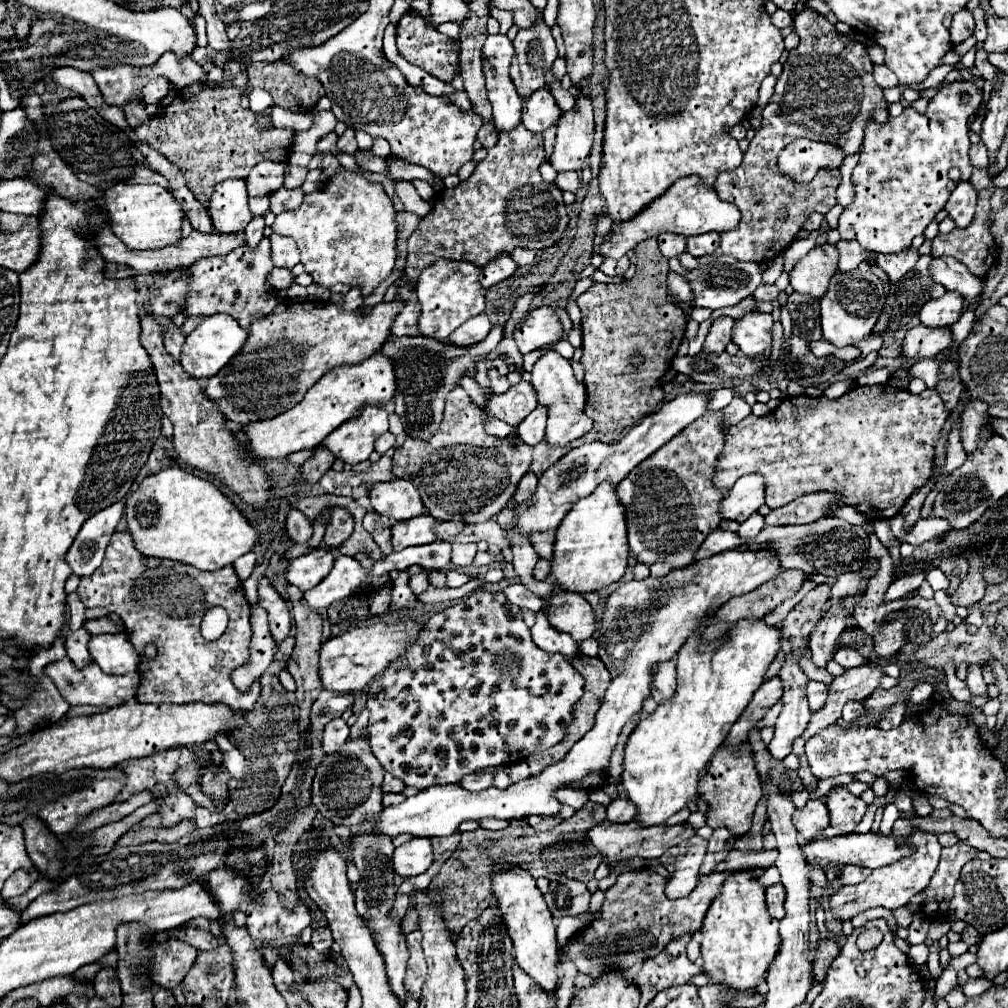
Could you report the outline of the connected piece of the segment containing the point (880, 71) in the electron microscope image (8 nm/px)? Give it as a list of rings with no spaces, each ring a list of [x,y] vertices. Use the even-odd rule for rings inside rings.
[[[885,64],[875,66],[875,70],[873,70],[873,78],[875,78],[875,82],[877,82],[881,88],[895,88],[895,86],[899,86],[895,74],[893,74]]]

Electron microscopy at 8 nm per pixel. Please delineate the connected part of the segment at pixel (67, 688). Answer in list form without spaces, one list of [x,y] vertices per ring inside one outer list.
[[[63,658],[51,666],[45,668],[45,674],[55,682],[57,690],[61,696],[71,704],[71,706],[81,706],[81,704],[93,704],[93,706],[119,706],[131,698],[135,698],[135,690],[139,688],[139,672],[127,672],[121,676],[109,676],[99,670],[99,666],[89,664],[83,670],[75,670],[71,666],[69,658]]]

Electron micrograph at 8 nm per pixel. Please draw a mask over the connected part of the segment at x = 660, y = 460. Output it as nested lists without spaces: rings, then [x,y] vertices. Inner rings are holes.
[[[733,398],[727,408],[705,414],[671,438],[663,448],[635,466],[617,486],[623,506],[627,506],[629,548],[637,562],[647,566],[669,562],[673,568],[693,564],[699,544],[721,522],[719,502],[727,496],[727,490],[719,490],[711,478],[717,454],[725,442],[725,428],[741,422],[749,414],[751,406],[743,398]]]

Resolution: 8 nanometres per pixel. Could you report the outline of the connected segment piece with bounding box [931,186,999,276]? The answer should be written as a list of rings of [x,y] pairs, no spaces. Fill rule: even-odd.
[[[989,186],[987,190],[983,190],[977,198],[977,212],[975,212],[975,218],[971,222],[971,226],[967,230],[959,230],[955,228],[951,234],[939,234],[937,238],[933,238],[933,252],[931,256],[933,258],[941,258],[941,256],[953,256],[957,258],[959,262],[963,262],[971,274],[975,276],[983,276],[989,272],[989,268],[995,264],[997,256],[999,256],[999,250],[997,250],[997,244],[993,240],[993,236],[989,234],[989,226],[991,226],[991,214],[989,214],[989,198],[993,194],[993,186]],[[987,248],[989,248],[989,268],[987,268]]]

